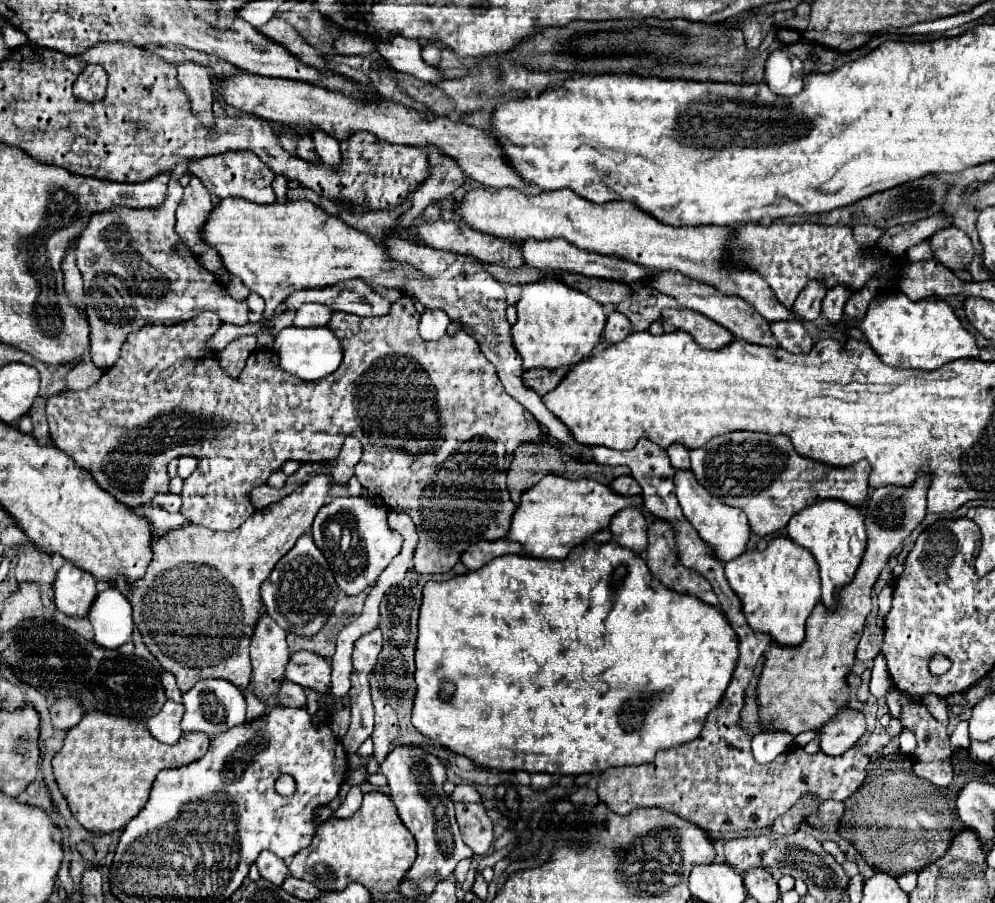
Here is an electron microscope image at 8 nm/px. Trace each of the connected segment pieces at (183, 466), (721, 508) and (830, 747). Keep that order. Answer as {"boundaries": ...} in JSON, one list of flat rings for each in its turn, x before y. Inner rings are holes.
{"boundaries":[[[181,457,179,459,179,467,177,467,177,475,181,479,187,479,195,471,195,467,197,467,197,459,193,459,193,457]],[[677,471,675,475,675,487,677,487,677,499,679,505,685,513,685,517,689,519,689,523,695,527,695,531,699,533,701,539,705,539,705,543,711,547,713,555,721,561,727,563,735,557,739,557,751,537,751,529,747,523,747,515,741,509,723,505,719,499,711,497,709,491,705,491,705,487,701,487,695,479,695,475,691,471]],[[845,709,841,715,833,717,829,723,825,723,817,735,819,735,819,749,825,755,837,757,851,749,857,739,865,733,865,717,859,711]]]}

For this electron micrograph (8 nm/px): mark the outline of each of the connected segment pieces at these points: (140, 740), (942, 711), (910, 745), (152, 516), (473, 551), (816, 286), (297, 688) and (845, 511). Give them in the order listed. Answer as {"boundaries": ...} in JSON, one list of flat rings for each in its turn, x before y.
{"boundaries":[[[91,711,73,727,53,757,53,777,67,799,73,817,93,835,121,831,147,803,151,785,161,769,189,765,209,749,209,735,183,733,177,745,165,745,131,719]],[[929,695,929,697,925,697,923,699,923,703,927,705,927,709,935,715,935,719,939,719,945,727,949,725,949,713,947,713,947,703,943,701,943,699,939,699,939,697,933,697,933,695]],[[903,727,901,735,899,735,899,745,901,745,901,747,899,747,901,753,905,753,905,755,913,755,917,741,915,741,915,735,913,735,911,729,905,729,905,727]],[[151,505,139,507,139,513,141,513,143,517,147,517,147,519,153,523,153,527,157,529,157,533,161,533,161,535,165,535,167,531,173,531,173,529,179,529,179,527,191,523,191,521,189,521,185,515,181,515,181,513,167,513,167,511,163,511,163,509,159,509,159,507,151,507]],[[503,539,503,541,479,541,475,545,471,545,461,561,471,569,481,569,483,565,487,565,491,559,495,557,501,557,501,555,507,555,507,553,515,553,515,555,523,555,525,549,519,545,519,543,513,543,509,539]],[[811,281,797,297,793,303,793,315,797,315,795,321,799,323,809,323,815,321,821,315,821,301,825,297,827,289,817,281]],[[283,681,281,689,279,689,279,701,285,707,307,707,307,697,301,685,291,683,291,681]],[[835,499,821,501,821,503,807,507,801,513,793,515,793,519,787,525,787,533,797,545,811,551,811,555,817,559,817,563,821,567,821,587,823,587,821,603,825,605,825,609,835,611,837,603,839,603,839,591,849,581,853,581,855,571,865,553,867,533,865,533,861,513,855,507,849,507,847,503,841,503]]]}

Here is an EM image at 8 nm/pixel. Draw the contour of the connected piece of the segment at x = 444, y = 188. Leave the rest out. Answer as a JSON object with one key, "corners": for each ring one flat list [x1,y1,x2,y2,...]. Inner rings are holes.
{"corners":[[429,147,429,165,433,169,433,175,429,179,425,179,425,183,417,189,417,201,413,203,413,207,399,219,397,227,409,227,409,223,433,201,451,197,453,191,459,191,463,181,467,179,465,173,457,167,457,163,453,163,453,159,447,159,445,155,441,155,437,149]]}

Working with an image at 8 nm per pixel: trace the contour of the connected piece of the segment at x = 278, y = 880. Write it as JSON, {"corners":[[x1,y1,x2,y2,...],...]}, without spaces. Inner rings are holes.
{"corners":[[261,851,261,855,257,857,255,865,259,869,259,875,263,879,271,881,275,887,279,887,287,879,287,875,289,875,287,865,281,859,277,859,277,855,273,855,269,851]]}

